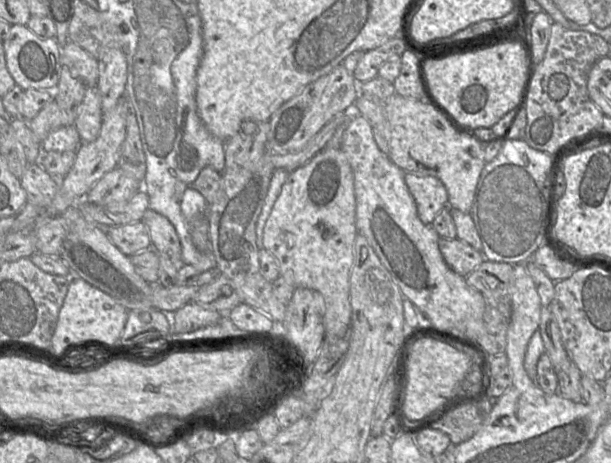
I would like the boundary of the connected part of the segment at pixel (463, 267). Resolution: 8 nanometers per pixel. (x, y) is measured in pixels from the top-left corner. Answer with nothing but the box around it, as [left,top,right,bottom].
[439,238,485,277]

